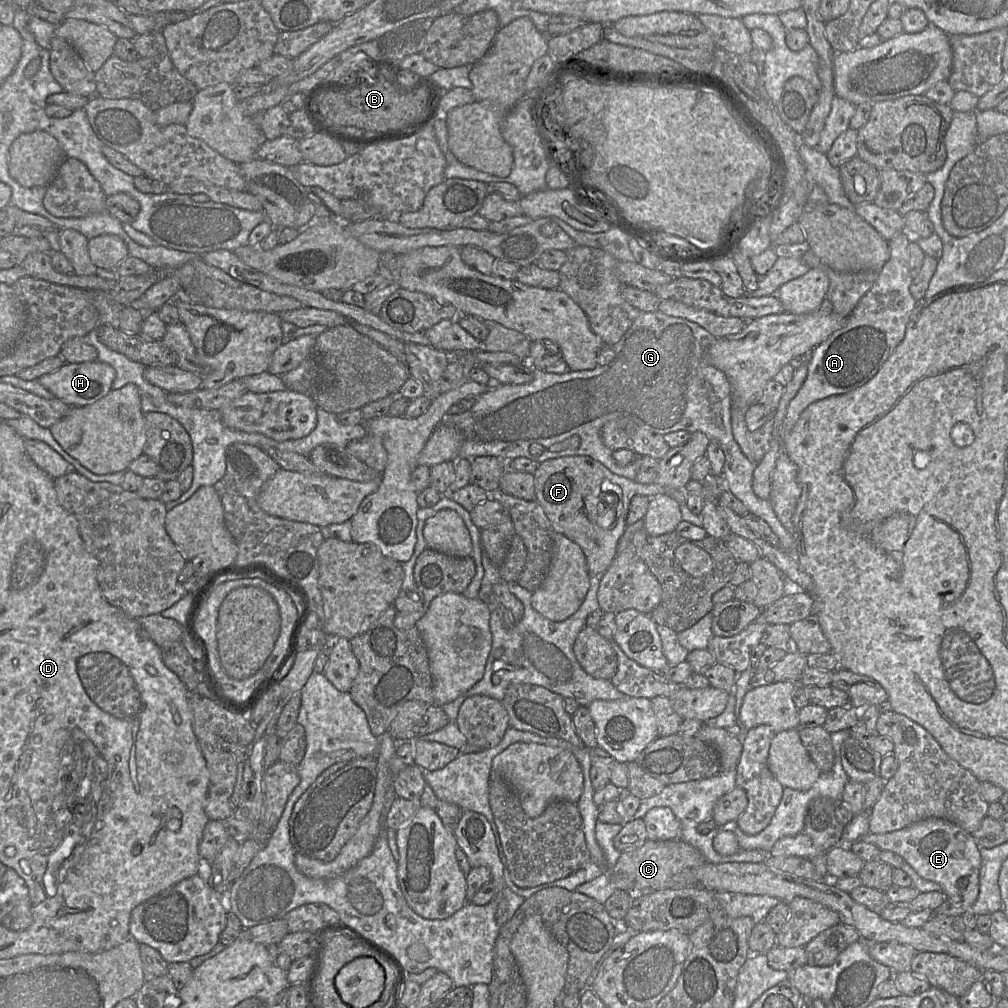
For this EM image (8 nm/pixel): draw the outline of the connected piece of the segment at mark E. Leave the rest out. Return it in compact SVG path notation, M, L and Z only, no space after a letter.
M929 818L893 832L868 833L860 840L900 855L920 877L937 883L947 899L962 903L966 910L975 903L979 893L980 848L973 836L958 825Z

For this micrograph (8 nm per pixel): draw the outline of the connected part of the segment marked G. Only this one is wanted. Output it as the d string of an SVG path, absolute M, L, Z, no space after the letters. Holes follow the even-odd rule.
M659 310L653 312L641 311L640 315L633 321L627 332L621 337L621 339L617 343L611 346L611 348L615 352L615 358L609 364L604 366L598 365L596 368L592 370L582 370L582 371L570 370L563 374L556 374L544 370L534 369L532 381L520 385L508 385L508 384L489 382L487 390L481 396L479 396L478 401L474 404L474 406L472 406L472 408L470 408L469 410L467 410L462 414L449 415L449 416L447 415L444 418L444 422L449 423L453 427L455 427L463 436L463 442L458 454L459 458L472 460L476 457L481 457L481 456L494 456L500 458L501 460L507 463L518 457L526 457L528 459L535 460L538 463L542 463L546 460L560 458L560 457L578 456L578 455L590 456L593 459L601 462L613 473L632 480L635 480L636 478L636 475L641 465L641 459L640 457L638 457L635 459L635 461L625 466L621 466L615 461L615 459L613 458L613 450L611 450L604 444L601 436L602 428L608 421L617 418L624 418L624 417L631 418L639 426L643 426L646 429L650 430L651 432L662 435L675 432L678 430L685 430L691 434L697 431L703 432L710 441L717 441L724 452L725 462L722 473L724 488L730 490L739 500L741 500L747 507L748 512L751 512L757 515L758 517L760 517L761 519L763 519L764 521L766 521L773 530L773 532L779 538L781 548L785 552L789 552L792 556L796 557L796 541L793 534L791 534L782 525L776 513L774 512L774 509L770 504L770 501L759 498L758 496L755 495L755 493L752 490L753 474L755 471L756 463L748 459L743 454L738 443L735 441L732 433L732 426L731 426L732 402L731 402L730 384L724 372L711 365L708 361L708 349L710 348L711 345L713 345L716 342L716 340L717 338L715 336L713 336L711 333L709 333L699 324L689 321L685 318L669 316L660 312ZM574 435L577 435L580 438L580 444L577 448L566 448L564 450L557 452L551 451L550 447L552 445L556 443L563 443ZM534 443L538 443L543 446L543 452L540 455L531 454L530 446Z

